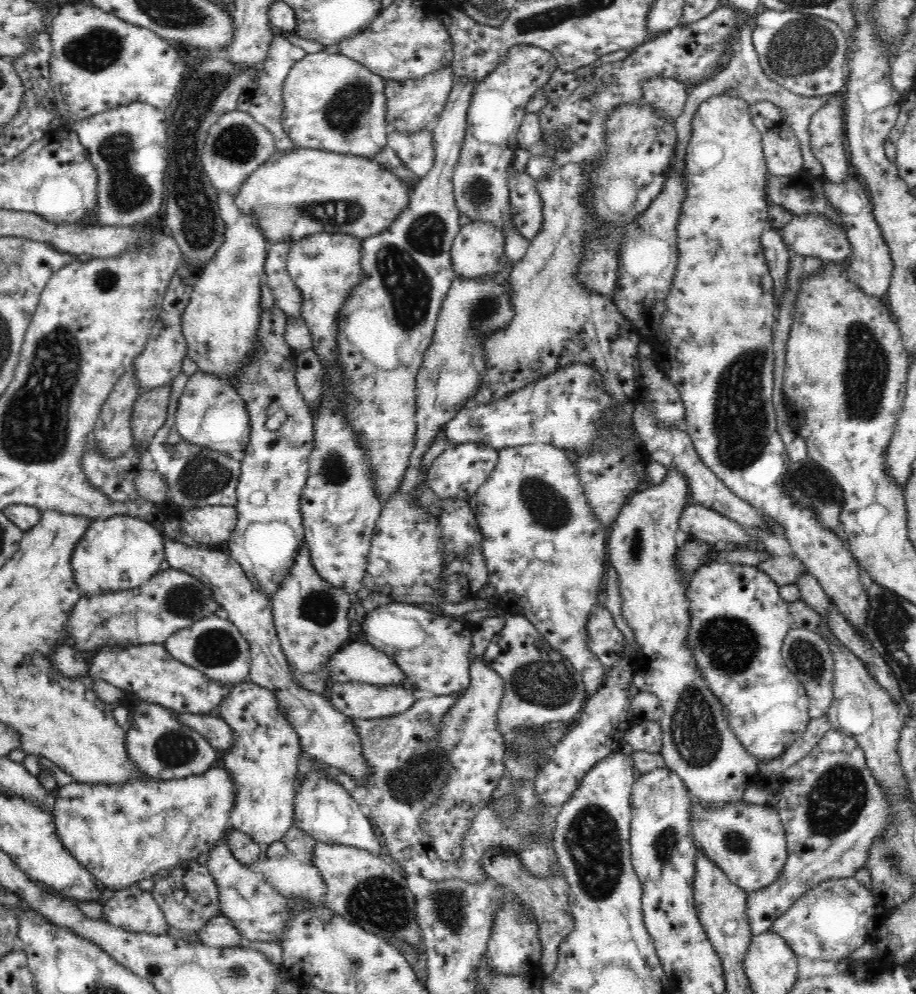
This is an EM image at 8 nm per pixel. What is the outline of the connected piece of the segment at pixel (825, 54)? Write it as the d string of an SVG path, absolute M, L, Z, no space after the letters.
M763 7L754 21L752 39L760 66L766 76L790 92L805 97L829 97L844 90L847 83L845 55L849 42L838 23L792 10L768 11Z

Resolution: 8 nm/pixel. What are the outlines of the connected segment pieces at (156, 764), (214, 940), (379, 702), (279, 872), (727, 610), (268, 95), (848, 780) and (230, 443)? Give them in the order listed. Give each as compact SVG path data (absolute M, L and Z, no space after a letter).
M126 694L122 699L130 702L131 723L127 730L126 748L129 760L141 771L143 777L178 780L208 772L216 762L216 748L194 728L188 729L178 719L177 713L159 704L140 700L137 695Z
M222 912L213 916L198 932L199 944L222 950L227 947L241 947L243 939L236 925L230 923Z
M334 683L327 697L346 717L380 719L406 712L417 699L410 687L378 687L370 683Z
M288 851L286 856L279 858L263 856L249 867L261 872L281 894L316 901L326 894L326 883L318 868L314 866L314 858L308 866Z
M714 561L700 566L694 572L694 576L690 579L688 588L686 589L686 597L688 597L689 615L691 618L687 638L688 648L693 654L693 659L697 664L697 668L699 668L700 676L706 681L708 688L714 693L714 696L724 704L723 711L728 718L732 733L738 737L740 744L760 762L778 758L789 746L794 744L795 740L800 739L806 733L807 726L811 721L809 700L804 685L797 679L797 676L793 672L789 671L781 655L783 640L787 632L792 628L792 618L789 613L789 604L780 597L778 584L766 572L760 571L758 567Z
M282 33L275 36L270 46L269 54L261 62L260 68L253 74L256 78L254 82L243 88L237 98L237 110L246 112L252 116L258 124L263 124L274 137L276 151L287 151L296 148L294 141L287 135L282 128L282 112L284 112L282 87L289 70L306 56L306 52L298 46L290 44Z
M831 729L827 734L824 734L824 738L819 740L814 748L808 753L808 756L804 756L802 760L798 760L792 764L788 770L784 770L782 773L785 783L782 786L782 793L780 800L776 804L776 810L780 813L780 820L784 825L784 830L787 836L787 859L784 868L780 871L780 876L774 880L772 884L760 890L750 893L748 900L746 900L746 915L748 915L748 923L750 923L750 929L752 929L753 936L760 936L771 928L772 924L777 918L780 918L791 906L806 892L808 889L815 887L816 884L823 883L828 879L843 879L844 877L854 876L855 872L862 868L863 864L867 861L869 855L869 848L872 841L876 837L885 837L887 828L891 823L891 806L887 802L887 798L883 793L884 788L877 783L875 776L868 770L867 760L863 754L863 749L860 748L857 740L852 737L845 736L843 733L837 732L835 729Z
M200 370L189 376L186 388L180 395L175 427L180 437L189 443L224 452L240 462L251 433L249 412L237 390L218 376Z

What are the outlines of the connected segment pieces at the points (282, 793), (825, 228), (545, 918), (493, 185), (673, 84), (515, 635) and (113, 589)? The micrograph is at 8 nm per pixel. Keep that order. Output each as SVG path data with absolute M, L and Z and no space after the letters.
M242 681L235 684L217 707L221 718L230 725L234 733L234 740L225 750L224 756L224 768L229 772L236 791L229 824L265 848L273 842L282 840L293 825L294 782L298 774L298 752L301 749L299 735L290 721L283 716L274 692L255 683Z
M795 216L782 228L782 238L792 254L834 263L851 256L844 227L823 216Z
M493 847L480 856L482 867L486 874L499 884L507 887L510 892L516 893L520 897L522 904L529 906L533 912L534 920L540 927L540 943L542 953L538 962L544 970L545 976L554 972L559 960L559 947L566 941L574 929L575 922L573 912L569 904L570 887L564 876L546 876L546 878L536 878L530 876L530 872L523 868L519 856L510 849L500 849Z
M525 43L515 44L506 60L494 72L488 72L488 76L475 86L467 114L467 131L452 177L456 206L459 213L468 216L471 222L491 222L503 233L504 228L512 223L508 166L513 164L514 154L519 149L516 133L527 114L528 102L542 91L558 67L558 61L550 52Z
M650 78L642 84L643 100L672 121L684 113L689 91L685 83L674 78Z
M506 610L502 616L505 625L492 638L483 656L484 663L504 679L504 696L496 712L499 732L504 742L511 740L514 730L540 727L550 722L570 722L578 716L584 698L587 698L580 675L549 642L540 636L528 618Z
M114 516L90 524L90 528L75 544L71 560L74 580L78 584L81 595L92 597L141 588L144 582L148 582L160 570L160 564L165 559L163 536L164 532L158 531L148 521L130 516Z

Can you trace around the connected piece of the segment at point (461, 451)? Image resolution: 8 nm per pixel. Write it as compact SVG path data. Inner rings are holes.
M464 443L449 445L446 451L436 457L427 473L430 489L439 499L459 499L469 501L487 482L498 462L498 449L484 443Z

